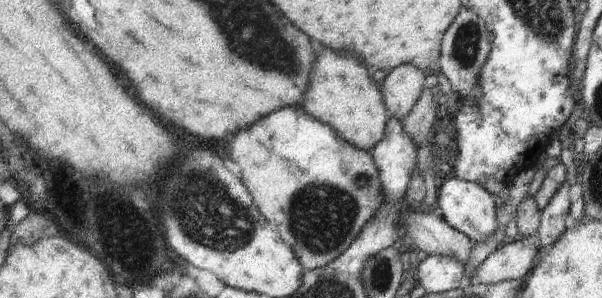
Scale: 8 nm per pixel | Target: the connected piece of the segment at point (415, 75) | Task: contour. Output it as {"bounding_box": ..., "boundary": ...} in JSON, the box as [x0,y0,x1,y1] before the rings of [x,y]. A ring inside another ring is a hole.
{"bounding_box":[380,63,424,120],"boundary":[[[406,63],[393,68],[380,84],[385,107],[388,114],[400,120],[406,116],[420,95],[424,87],[424,71],[420,72],[413,64]]]}

